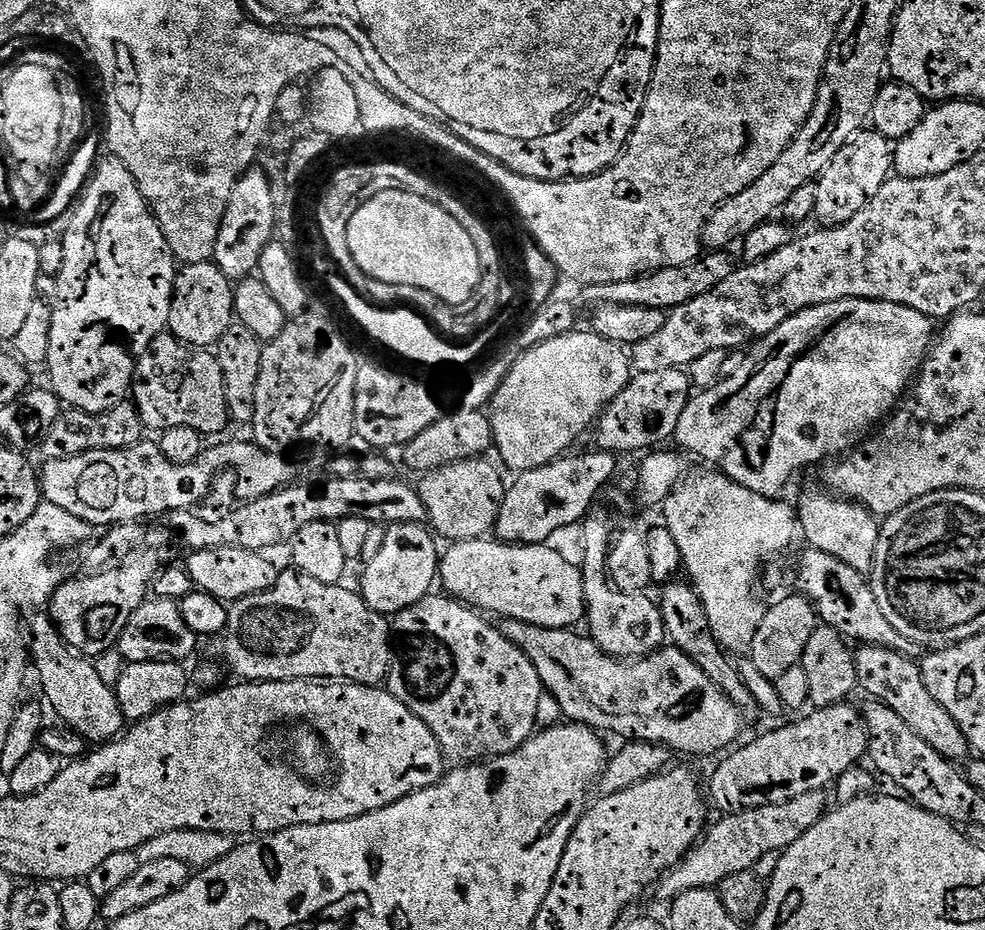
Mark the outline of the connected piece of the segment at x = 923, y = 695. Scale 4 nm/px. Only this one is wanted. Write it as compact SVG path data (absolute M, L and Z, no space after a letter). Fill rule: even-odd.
M870 644L857 647L854 655L855 681L861 689L865 688L872 695L869 697L873 701L890 706L890 710L894 710L894 714L898 714L898 718L902 718L902 722L906 722L906 726L910 726L910 730L914 730L914 734L918 734L918 738L926 742L926 746L934 746L938 754L942 754L953 762L969 759L968 740L962 734L958 722L954 722L954 718L950 718L950 714L942 710L942 706L930 694L930 690L926 690L926 682L920 673L920 665L915 659L912 661L908 657L910 655L903 651Z

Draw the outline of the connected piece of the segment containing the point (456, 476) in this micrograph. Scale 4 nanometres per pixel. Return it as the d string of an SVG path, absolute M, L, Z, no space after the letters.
M479 458L454 462L423 473L421 480L424 481L418 484L418 491L427 519L437 537L445 536L445 541L448 542L482 540L495 529L506 491L506 481L500 477L501 469L493 464L488 458Z

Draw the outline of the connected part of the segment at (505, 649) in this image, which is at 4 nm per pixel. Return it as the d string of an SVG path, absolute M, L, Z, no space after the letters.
M429 594L426 598L414 602L414 606L396 613L391 621L392 631L398 637L398 643L394 648L392 669L388 672L387 691L391 692L394 698L398 698L398 702L405 704L415 716L422 718L422 722L426 722L426 726L430 726L434 738L438 738L445 757L452 759L453 756L456 762L484 762L489 758L516 752L537 731L538 702L545 694L544 683L538 678L538 670L534 670L534 662L530 662L530 658L526 658L524 651L518 646L514 646L514 642L507 640L499 627L496 629L494 625L487 624L484 621L487 619L477 609L447 594L436 595Z

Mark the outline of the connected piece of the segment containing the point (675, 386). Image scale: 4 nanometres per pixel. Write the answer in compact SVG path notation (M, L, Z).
M681 367L658 372L637 373L626 387L604 409L598 421L601 428L599 447L614 454L620 452L648 452L676 432L677 420L692 396L689 373Z

